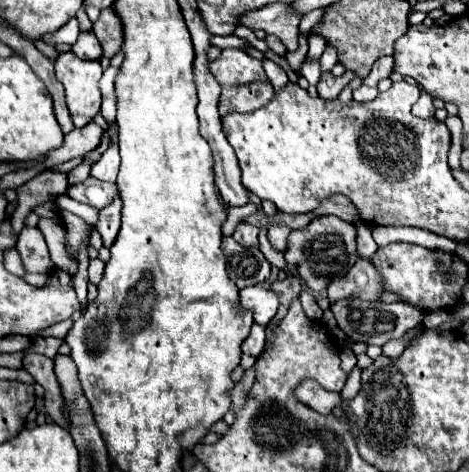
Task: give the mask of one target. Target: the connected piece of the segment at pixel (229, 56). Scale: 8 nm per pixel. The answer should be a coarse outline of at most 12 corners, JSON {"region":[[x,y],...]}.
{"region":[[223,49],[209,71],[223,87],[267,81],[263,61]]}

